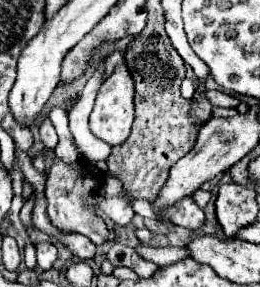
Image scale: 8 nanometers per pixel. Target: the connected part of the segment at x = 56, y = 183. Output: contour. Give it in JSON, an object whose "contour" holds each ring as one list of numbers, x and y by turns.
{"contour":[[53,157,51,169,45,181,45,193,47,193,47,203,49,203,47,211,49,211,51,221,63,231,83,233,93,243,105,243,109,239,109,229,105,221,99,215,95,215,99,207,89,203,89,199,99,197,103,181,105,181,105,173,95,173,93,169,85,167,83,159,77,159,77,163,65,163,59,157]]}

